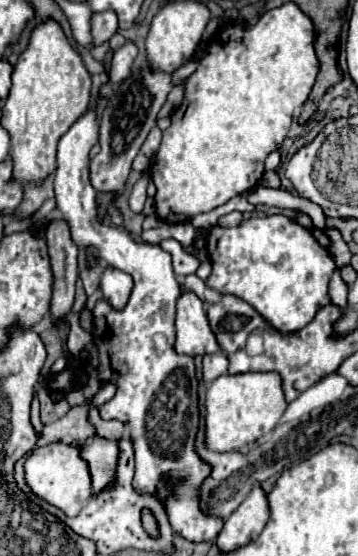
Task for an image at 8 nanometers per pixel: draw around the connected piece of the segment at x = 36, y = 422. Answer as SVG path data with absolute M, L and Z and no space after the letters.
M35 392L34 399L32 401L30 419L31 419L31 423L35 429L36 433L39 436L43 430L44 425L42 424L42 422L40 420L40 408L39 408L37 392Z

